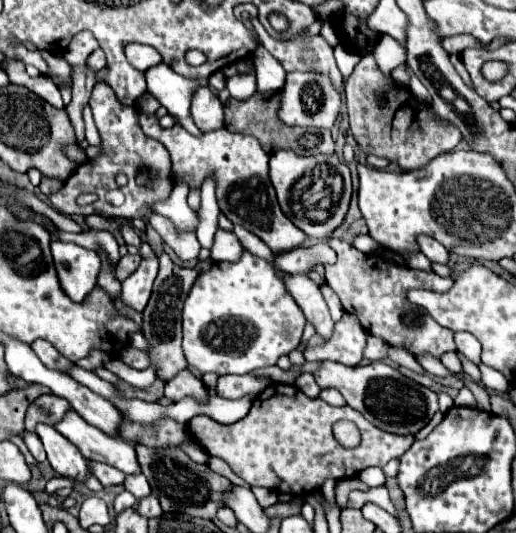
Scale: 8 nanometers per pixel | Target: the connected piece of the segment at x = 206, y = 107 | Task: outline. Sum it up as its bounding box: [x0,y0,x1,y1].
[190,87,224,133]

